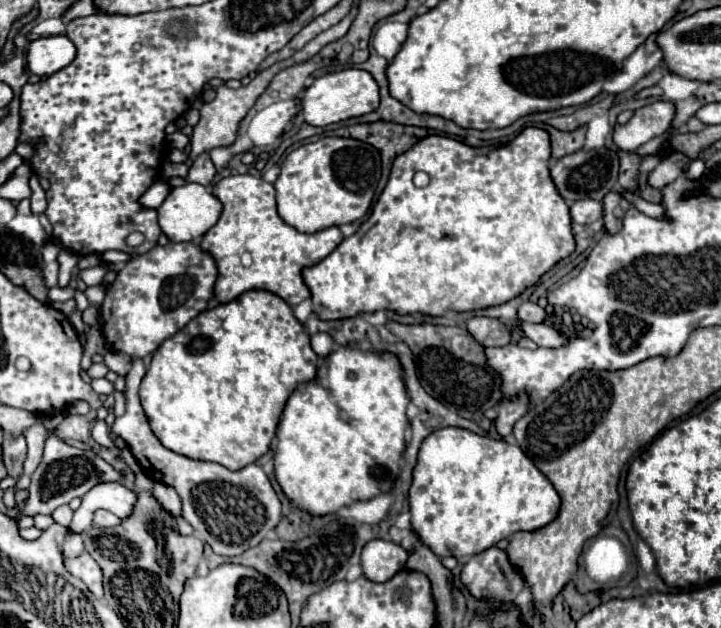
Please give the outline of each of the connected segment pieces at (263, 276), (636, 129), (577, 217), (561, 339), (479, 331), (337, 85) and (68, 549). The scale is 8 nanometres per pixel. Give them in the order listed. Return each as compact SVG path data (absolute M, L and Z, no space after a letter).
M251 174L219 180L213 186L213 196L221 200L223 214L199 242L201 250L215 258L219 270L213 298L225 304L247 290L273 292L289 306L309 298L309 288L303 284L301 270L329 256L343 240L341 230L333 226L315 234L303 234L287 226L277 214L273 184Z
M653 102L635 112L627 124L615 124L613 142L619 150L635 150L655 136L661 136L675 118L673 102Z
M577 200L571 204L571 220L575 224L593 224L601 218L601 204L597 200Z
M523 324L521 330L525 332L527 338L531 338L543 348L561 348L569 344L569 340L549 324Z
M471 318L467 330L483 346L507 346L513 334L513 330L497 318Z
M347 68L347 70L325 74L325 76L317 78L305 90L305 96L301 102L301 114L303 114L305 122L309 122L313 126L335 124L335 122L341 122L341 120L347 120L353 116L369 114L377 108L379 108L379 86L369 72L357 70L357 68Z
M68 533L63 544L63 554L66 558L79 556L79 552L83 550L83 539L80 534Z

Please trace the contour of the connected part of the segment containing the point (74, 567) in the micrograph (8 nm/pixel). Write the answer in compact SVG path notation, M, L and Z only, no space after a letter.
M81 554L75 560L65 560L65 568L77 576L79 580L83 580L87 584L87 588L101 598L103 596L103 582L101 582L101 568L97 566L97 562L89 556L89 554Z

